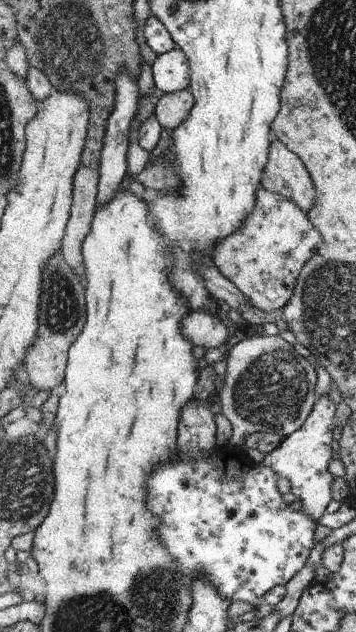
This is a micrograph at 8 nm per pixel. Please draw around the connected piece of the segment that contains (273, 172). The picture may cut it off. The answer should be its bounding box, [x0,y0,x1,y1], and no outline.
[260,139,316,212]

